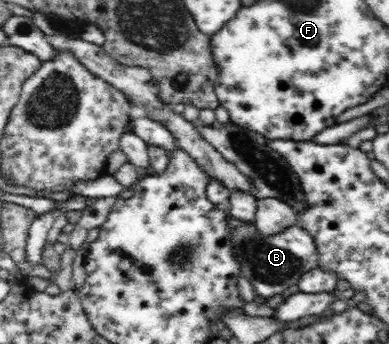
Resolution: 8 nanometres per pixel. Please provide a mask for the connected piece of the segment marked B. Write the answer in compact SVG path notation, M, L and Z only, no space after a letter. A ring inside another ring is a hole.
M236 221L229 228L233 253L239 263L241 277L249 280L253 285L253 293L261 301L282 294L293 284L298 284L298 279L302 274L317 267L317 247L311 235L305 229L301 229L299 224L285 228L277 234L261 234L256 230L254 221Z

